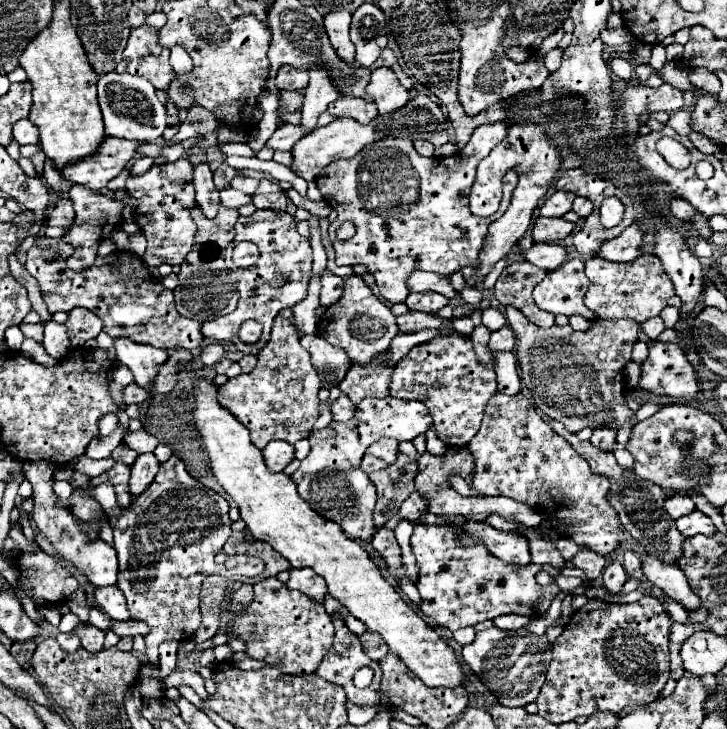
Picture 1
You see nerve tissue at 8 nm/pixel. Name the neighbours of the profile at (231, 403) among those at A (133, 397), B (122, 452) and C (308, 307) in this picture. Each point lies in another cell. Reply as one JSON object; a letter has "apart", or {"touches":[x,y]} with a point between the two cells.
{"A":"apart","B":"apart","C":{"touches":[295,326]}}

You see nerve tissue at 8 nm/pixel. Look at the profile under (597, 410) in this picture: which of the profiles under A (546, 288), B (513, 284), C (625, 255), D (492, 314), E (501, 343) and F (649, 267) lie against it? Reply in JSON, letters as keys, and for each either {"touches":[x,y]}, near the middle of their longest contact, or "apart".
{"A":{"touches":[583,317]},"B":{"touches":[527,317]},"C":"apart","D":{"touches":[505,316]},"E":{"touches":[514,335]},"F":{"touches":[618,319]}}

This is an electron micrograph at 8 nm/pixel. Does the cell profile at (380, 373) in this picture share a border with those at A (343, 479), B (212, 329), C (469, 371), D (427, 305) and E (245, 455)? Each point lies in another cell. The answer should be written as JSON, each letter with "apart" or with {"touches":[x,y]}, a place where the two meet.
{"A":{"touches":[373,397]},"B":"apart","C":{"touches":[390,380]},"D":"apart","E":"apart"}

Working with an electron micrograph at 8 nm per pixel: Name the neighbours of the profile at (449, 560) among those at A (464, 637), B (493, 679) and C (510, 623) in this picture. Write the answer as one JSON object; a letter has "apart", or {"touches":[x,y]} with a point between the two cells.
{"A":{"touches":[463,627]},"B":{"touches":[548,609]},"C":{"touches":[514,614]}}

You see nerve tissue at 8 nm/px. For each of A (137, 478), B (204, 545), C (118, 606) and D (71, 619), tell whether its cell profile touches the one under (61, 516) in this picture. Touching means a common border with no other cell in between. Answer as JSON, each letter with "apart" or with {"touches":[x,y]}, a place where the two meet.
{"A":"apart","B":{"touches":[116,555]},"C":{"touches":[106,586]},"D":"apart"}

